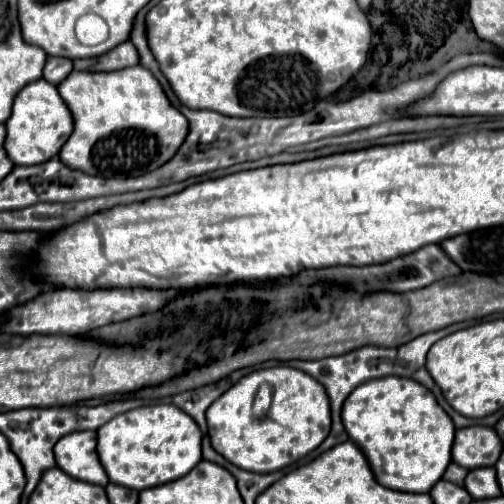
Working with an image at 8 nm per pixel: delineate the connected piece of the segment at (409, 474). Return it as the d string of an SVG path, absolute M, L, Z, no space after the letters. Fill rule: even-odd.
M387 376L363 382L351 392L351 396L347 396L341 420L349 434L349 440L353 440L361 448L375 474L375 480L385 488L401 492L429 492L429 488L443 476L447 464L451 462L455 426L445 410L437 404L435 396L413 378Z

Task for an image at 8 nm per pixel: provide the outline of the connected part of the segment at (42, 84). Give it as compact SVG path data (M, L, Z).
M35 80L27 84L13 102L13 110L9 120L5 122L7 138L5 138L5 150L13 164L41 164L55 156L59 148L67 142L67 138L73 132L73 116L65 102L61 100L57 88L49 84L47 80Z

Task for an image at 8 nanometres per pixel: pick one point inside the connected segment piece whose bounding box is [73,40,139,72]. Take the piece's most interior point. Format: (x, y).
(124, 55)

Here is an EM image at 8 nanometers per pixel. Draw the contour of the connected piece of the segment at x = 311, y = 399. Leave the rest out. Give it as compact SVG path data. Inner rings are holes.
M289 366L261 368L243 376L225 394L221 394L207 410L207 434L211 446L231 464L247 468L249 472L275 472L297 462L299 458L315 450L327 438L329 430L331 414L325 388L309 374Z

